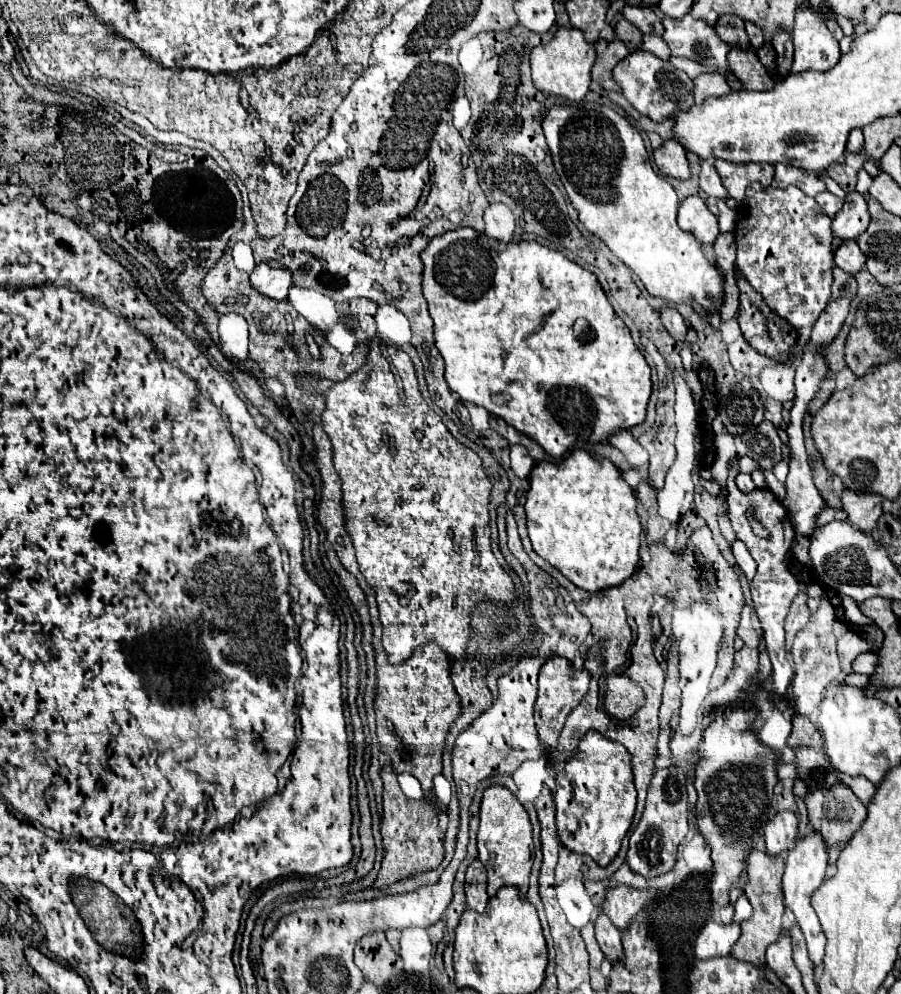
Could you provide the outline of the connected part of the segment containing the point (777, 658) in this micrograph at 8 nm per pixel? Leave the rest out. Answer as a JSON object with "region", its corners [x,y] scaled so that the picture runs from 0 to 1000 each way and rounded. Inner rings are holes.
{"region":[[[819,458],[810,460],[810,478],[808,478],[808,508],[810,508],[810,522],[812,528],[819,536],[819,542],[828,548],[828,552],[832,554],[832,558],[837,560],[837,564],[841,566],[841,574],[839,580],[832,587],[832,597],[835,597],[835,605],[839,607],[839,619],[844,623],[846,629],[846,639],[850,645],[850,655],[855,659],[857,665],[857,691],[859,697],[866,701],[872,701],[872,693],[877,689],[877,681],[881,677],[877,665],[872,663],[872,653],[870,653],[870,623],[877,615],[877,607],[886,597],[886,585],[881,582],[881,578],[875,574],[872,570],[872,556],[877,552],[877,546],[883,538],[875,514],[872,510],[859,500],[857,494],[835,494],[835,496],[824,496],[817,488],[817,478],[819,478]],[[837,508],[839,510],[839,520],[848,526],[848,530],[855,534],[855,542],[844,542],[835,536],[832,532],[832,524],[828,522],[828,510]]]}

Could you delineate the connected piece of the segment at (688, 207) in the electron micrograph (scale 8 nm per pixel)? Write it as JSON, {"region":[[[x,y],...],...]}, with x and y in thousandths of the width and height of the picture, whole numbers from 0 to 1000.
{"region":[[[761,198],[752,210],[752,226],[766,232],[777,244],[792,244],[797,238],[797,220],[788,214],[784,204],[775,198]]]}

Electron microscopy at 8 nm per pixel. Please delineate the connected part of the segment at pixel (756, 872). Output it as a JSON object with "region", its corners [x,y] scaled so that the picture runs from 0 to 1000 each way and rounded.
{"region":[[[835,856],[830,862],[830,872],[828,872],[830,882],[837,882],[828,888],[826,900],[832,904],[837,912],[837,921],[824,929],[824,949],[815,949],[810,961],[819,967],[830,967],[839,973],[846,973],[850,969],[850,953],[863,945],[868,937],[868,919],[870,919],[870,900],[868,900],[868,878],[870,878],[870,864],[868,862],[857,862],[846,856]]]}

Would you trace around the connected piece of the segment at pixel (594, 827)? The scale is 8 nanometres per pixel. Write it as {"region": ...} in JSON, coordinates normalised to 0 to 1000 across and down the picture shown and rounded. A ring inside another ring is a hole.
{"region":[[[653,735],[642,749],[642,758],[617,780],[617,832],[626,852],[655,860],[664,870],[675,870],[688,856],[688,848],[699,834],[706,814],[706,794],[699,758],[690,747],[673,743],[664,735]]]}

